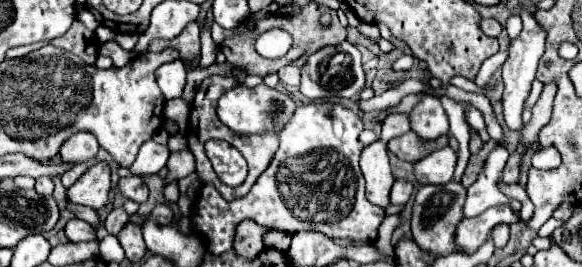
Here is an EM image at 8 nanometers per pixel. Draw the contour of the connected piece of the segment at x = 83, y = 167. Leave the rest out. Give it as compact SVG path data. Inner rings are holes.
M84 162L84 164L76 164L70 172L66 172L64 176L62 176L62 184L64 184L64 188L70 188L86 170L90 168L90 162Z

